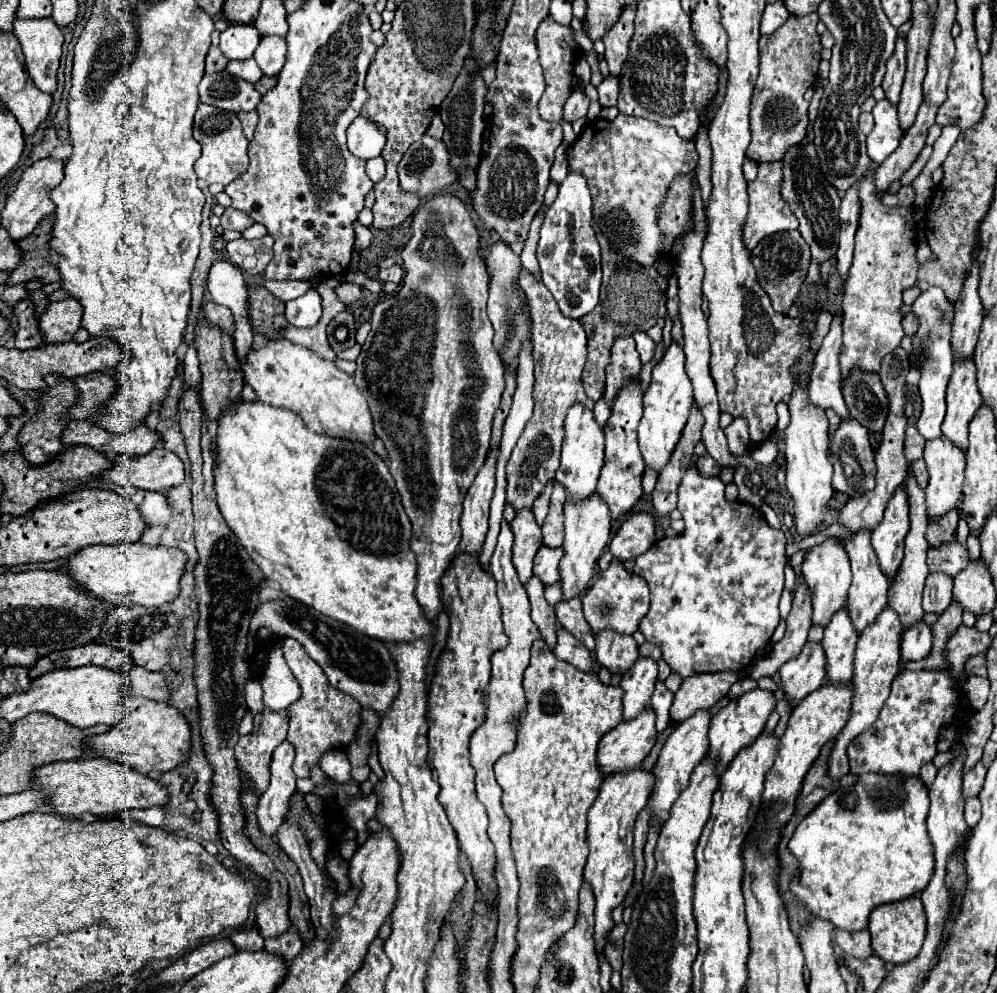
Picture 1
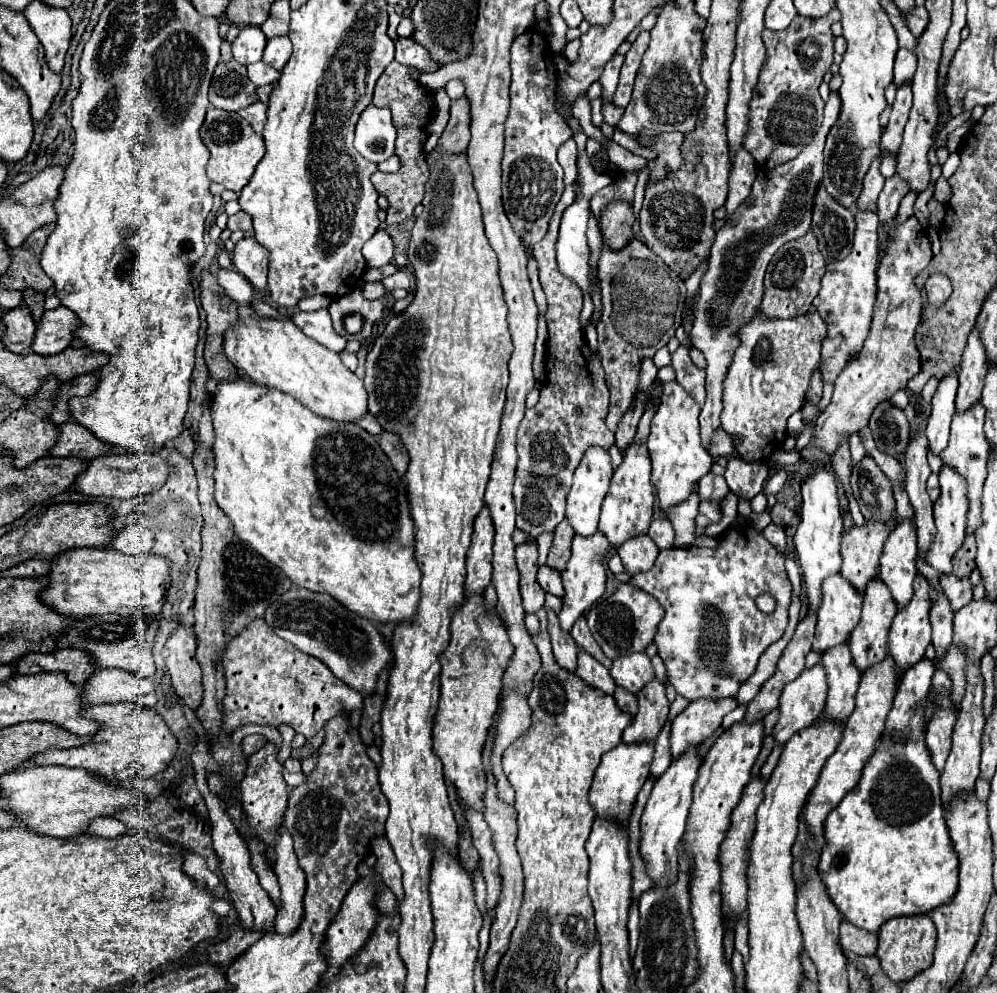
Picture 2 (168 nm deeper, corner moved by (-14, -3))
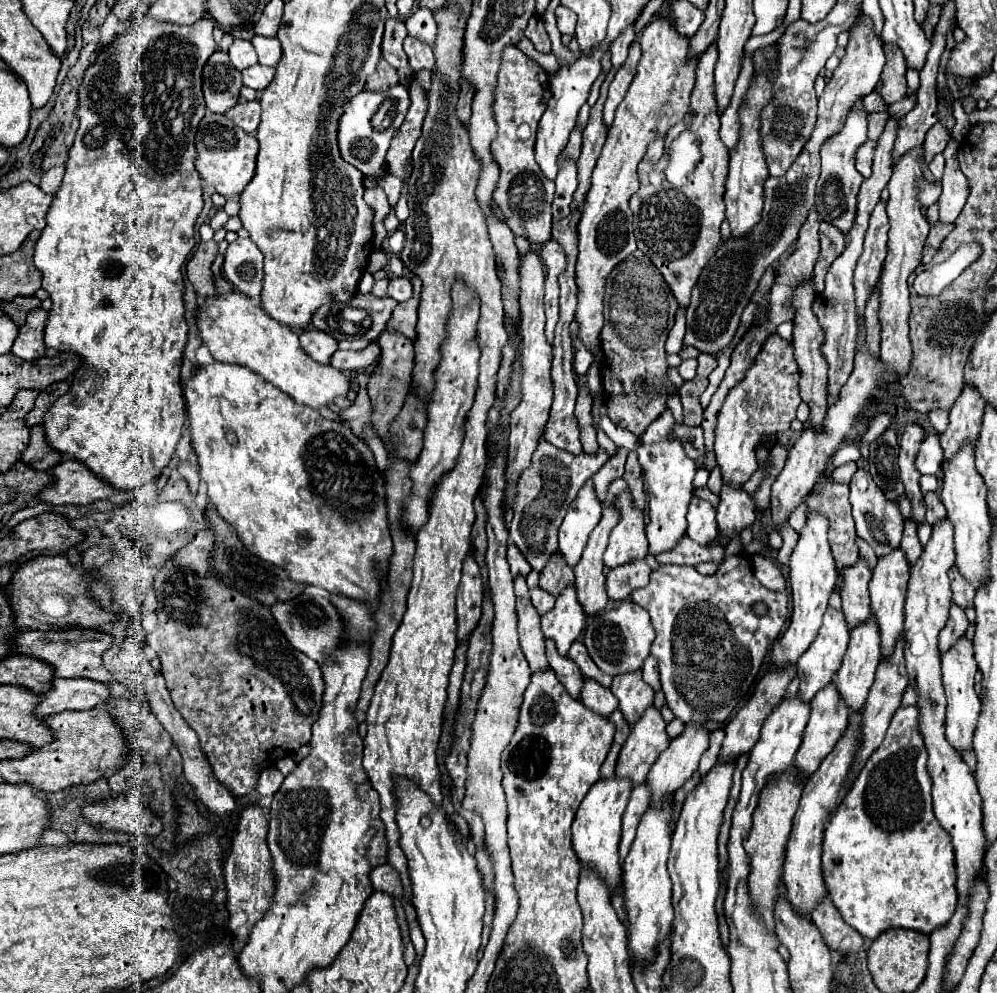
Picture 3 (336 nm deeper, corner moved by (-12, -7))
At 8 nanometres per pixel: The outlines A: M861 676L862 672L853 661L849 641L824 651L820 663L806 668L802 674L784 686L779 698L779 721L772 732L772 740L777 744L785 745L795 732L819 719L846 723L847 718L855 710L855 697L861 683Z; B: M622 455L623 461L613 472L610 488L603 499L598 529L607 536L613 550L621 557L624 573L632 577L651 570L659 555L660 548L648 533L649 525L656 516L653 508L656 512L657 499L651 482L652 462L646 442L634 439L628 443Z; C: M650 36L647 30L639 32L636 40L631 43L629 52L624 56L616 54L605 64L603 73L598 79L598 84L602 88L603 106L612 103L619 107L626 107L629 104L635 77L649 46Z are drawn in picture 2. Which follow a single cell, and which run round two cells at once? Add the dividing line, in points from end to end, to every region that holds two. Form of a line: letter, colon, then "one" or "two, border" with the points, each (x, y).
A: two, border (820, 662), (826, 673), (827, 685), (826, 702), (820, 718)
B: two, border (647, 533), (629, 537), (615, 550)
C: two, border (624, 56), (619, 68), (612, 102)

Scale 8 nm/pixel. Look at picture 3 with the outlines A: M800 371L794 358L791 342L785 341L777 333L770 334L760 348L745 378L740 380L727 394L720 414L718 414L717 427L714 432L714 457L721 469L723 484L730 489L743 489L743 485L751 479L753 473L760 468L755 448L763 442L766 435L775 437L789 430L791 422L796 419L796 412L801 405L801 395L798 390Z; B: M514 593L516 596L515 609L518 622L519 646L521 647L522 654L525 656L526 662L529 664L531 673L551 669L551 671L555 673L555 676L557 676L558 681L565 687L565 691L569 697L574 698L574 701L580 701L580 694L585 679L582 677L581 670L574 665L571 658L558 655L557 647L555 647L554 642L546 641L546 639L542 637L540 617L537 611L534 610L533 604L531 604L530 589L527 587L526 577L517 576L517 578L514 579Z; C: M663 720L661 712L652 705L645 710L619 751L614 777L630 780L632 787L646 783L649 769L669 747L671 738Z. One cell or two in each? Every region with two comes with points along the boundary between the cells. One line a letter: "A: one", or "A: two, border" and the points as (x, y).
A: one
B: two, border (546, 641), (545, 657), (550, 668)
C: one

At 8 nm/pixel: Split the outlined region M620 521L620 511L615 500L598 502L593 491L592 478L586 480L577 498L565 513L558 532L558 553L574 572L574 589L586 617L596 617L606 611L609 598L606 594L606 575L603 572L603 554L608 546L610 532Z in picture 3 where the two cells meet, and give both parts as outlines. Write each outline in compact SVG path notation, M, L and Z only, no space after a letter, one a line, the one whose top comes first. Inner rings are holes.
M588 478L565 513L558 532L558 553L571 569L581 559L589 535L600 522L601 515L602 503L594 494L592 478Z
M606 500L602 503L602 515L600 522L595 526L593 532L589 535L587 545L582 552L581 559L577 566L573 568L574 572L574 589L578 602L581 604L583 613L586 617L596 617L601 612L606 611L609 598L606 594L606 575L603 572L603 554L608 546L610 532L617 526L620 521L620 511L616 508L615 500Z

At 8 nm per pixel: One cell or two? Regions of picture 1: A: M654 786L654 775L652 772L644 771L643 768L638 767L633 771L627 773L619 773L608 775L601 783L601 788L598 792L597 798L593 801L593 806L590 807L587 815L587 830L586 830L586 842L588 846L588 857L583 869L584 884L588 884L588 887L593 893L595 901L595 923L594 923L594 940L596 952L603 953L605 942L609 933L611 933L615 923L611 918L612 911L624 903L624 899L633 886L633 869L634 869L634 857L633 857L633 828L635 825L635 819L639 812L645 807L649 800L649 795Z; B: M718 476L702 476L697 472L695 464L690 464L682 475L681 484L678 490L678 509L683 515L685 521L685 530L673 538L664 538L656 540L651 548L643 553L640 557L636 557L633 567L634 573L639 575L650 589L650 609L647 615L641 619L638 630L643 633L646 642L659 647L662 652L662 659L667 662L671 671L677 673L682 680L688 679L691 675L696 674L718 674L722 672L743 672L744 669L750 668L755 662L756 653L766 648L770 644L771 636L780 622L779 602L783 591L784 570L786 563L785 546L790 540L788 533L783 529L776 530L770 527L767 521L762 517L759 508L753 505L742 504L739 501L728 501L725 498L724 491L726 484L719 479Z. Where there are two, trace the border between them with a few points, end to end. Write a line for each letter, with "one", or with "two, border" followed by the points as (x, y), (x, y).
A: one
B: one

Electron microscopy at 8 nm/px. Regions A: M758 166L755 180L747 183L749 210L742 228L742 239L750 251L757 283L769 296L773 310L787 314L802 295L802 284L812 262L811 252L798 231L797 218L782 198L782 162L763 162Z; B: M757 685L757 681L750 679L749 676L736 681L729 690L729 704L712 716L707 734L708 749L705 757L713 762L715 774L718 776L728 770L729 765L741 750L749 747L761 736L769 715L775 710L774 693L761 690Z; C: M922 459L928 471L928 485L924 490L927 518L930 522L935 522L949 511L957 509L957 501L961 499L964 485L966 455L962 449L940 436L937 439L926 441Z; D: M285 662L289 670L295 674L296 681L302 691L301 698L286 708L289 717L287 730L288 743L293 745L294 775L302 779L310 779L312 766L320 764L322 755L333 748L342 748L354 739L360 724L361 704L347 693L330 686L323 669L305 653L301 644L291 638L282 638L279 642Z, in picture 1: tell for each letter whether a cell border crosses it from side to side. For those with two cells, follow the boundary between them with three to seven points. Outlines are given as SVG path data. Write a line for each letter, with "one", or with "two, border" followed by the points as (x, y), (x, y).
A: two, border (797, 230), (772, 232), (765, 236), (750, 252)
B: two, border (757, 688), (748, 690), (740, 696), (730, 699)
C: one
D: one

